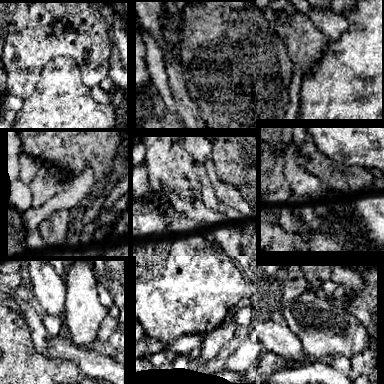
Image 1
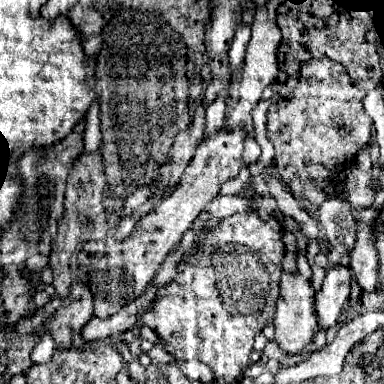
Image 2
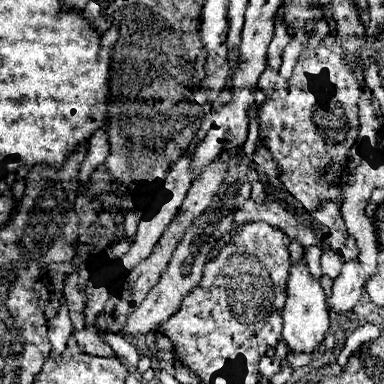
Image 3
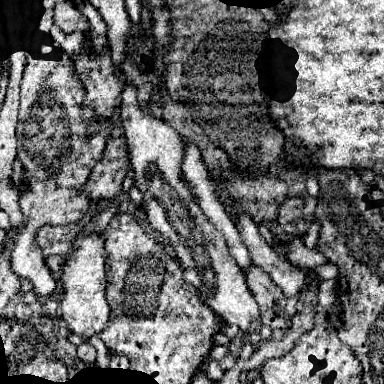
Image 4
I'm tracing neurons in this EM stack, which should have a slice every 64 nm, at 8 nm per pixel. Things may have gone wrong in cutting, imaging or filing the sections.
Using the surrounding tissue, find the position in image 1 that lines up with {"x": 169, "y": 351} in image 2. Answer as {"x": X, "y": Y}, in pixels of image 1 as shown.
{"x": 217, "y": 326}

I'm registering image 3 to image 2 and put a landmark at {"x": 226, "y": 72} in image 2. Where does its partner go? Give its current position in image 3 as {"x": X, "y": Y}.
{"x": 218, "y": 66}

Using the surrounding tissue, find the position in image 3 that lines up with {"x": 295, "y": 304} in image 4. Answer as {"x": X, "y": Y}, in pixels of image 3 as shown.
{"x": 96, "y": 310}

